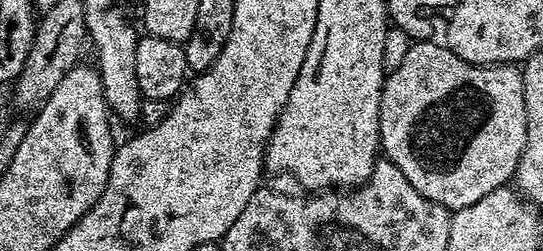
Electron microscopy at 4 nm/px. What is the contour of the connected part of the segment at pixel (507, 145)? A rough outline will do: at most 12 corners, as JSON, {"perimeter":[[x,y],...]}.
{"perimeter":[[415,41],[379,143],[452,211],[515,176],[522,72]]}

